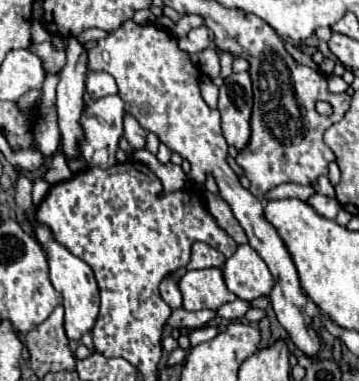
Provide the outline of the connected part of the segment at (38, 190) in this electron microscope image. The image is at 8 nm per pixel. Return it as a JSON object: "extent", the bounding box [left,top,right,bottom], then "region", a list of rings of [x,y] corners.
{"extent":[32,179,50,205],"region":[[[36,179],[36,181],[34,181],[34,189],[32,189],[34,205],[40,205],[40,203],[42,203],[42,199],[44,199],[44,195],[46,195],[48,189],[50,189],[50,185],[48,185],[44,179]]]}

